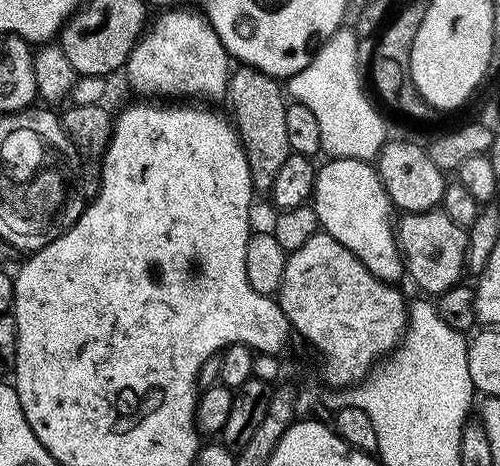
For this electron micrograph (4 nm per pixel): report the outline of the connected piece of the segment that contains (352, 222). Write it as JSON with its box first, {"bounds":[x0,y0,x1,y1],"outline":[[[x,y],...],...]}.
{"bounds":[311,157,405,283],"outline":[[[344,157],[330,158],[325,161],[325,165],[322,165],[316,170],[314,192],[312,193],[311,206],[315,210],[315,214],[318,217],[320,228],[330,234],[331,237],[337,239],[342,246],[349,248],[355,255],[364,263],[365,267],[368,267],[369,271],[373,275],[377,275],[382,281],[390,281],[392,283],[398,282],[398,278],[405,273],[405,262],[402,256],[402,250],[399,248],[398,232],[395,226],[395,208],[388,197],[388,193],[384,189],[384,185],[380,181],[378,170],[368,161],[357,159],[345,159]]]}

